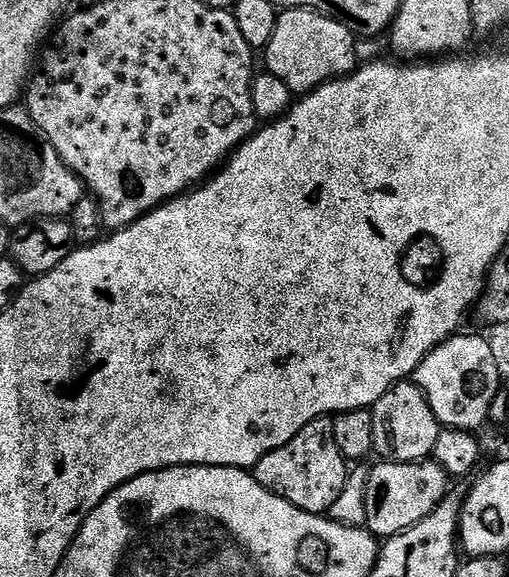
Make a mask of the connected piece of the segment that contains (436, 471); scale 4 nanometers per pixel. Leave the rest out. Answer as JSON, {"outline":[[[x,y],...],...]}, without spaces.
{"outline":[[[429,458],[427,460],[415,460],[412,464],[393,464],[391,462],[377,463],[377,468],[374,467],[368,473],[368,481],[366,482],[366,527],[373,536],[377,538],[387,538],[389,536],[397,536],[399,532],[406,531],[410,526],[414,526],[418,522],[422,522],[422,518],[426,518],[431,512],[436,511],[436,507],[439,506],[440,501],[448,495],[450,491],[450,477],[447,472],[444,471],[444,467],[437,464],[435,460]]]}

